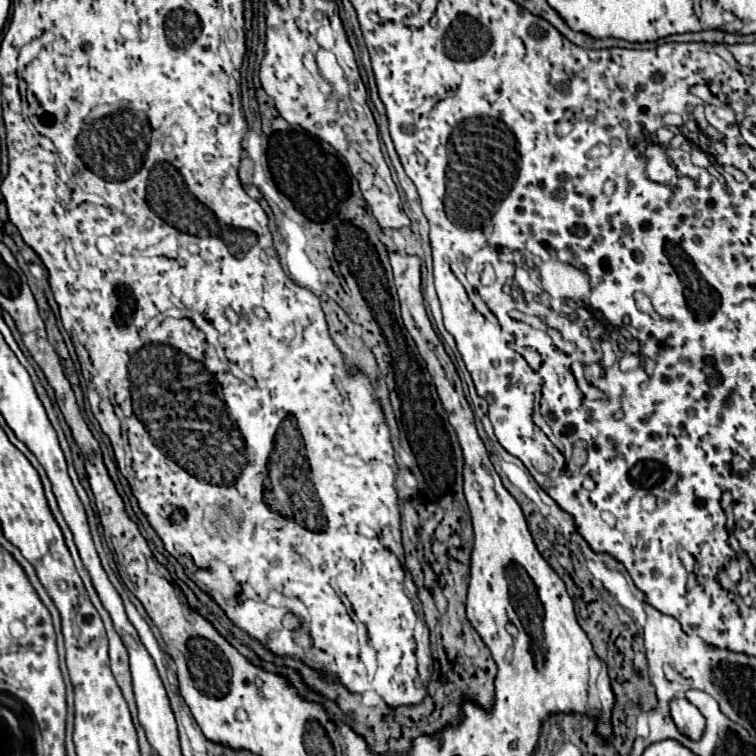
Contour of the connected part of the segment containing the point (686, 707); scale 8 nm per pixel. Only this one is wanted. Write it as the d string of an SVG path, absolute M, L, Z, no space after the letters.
M674 699L670 703L670 715L682 735L690 739L700 739L700 735L704 735L704 717L690 701Z

